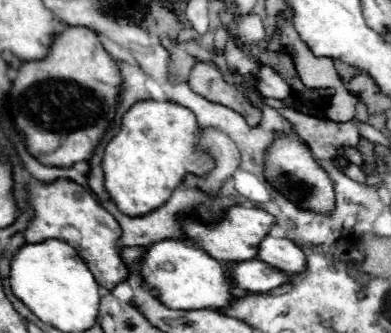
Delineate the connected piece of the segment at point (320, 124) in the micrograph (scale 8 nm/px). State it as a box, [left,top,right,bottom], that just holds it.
[278,109,360,167]

